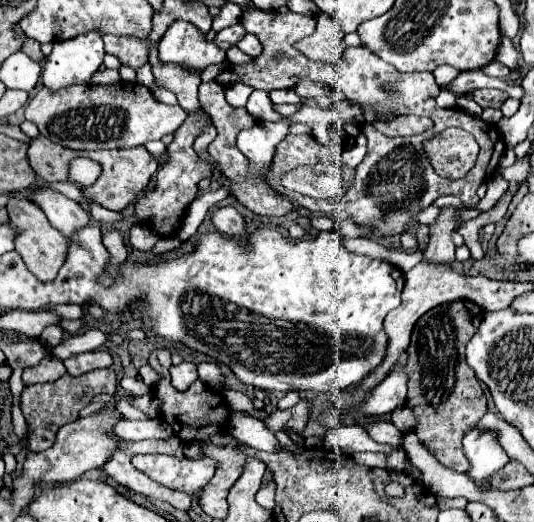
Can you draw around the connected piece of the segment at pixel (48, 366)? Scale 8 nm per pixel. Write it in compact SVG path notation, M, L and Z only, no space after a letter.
M47 356L43 358L37 366L25 368L23 370L23 382L29 384L39 384L39 382L55 382L65 374L65 366L59 358Z

